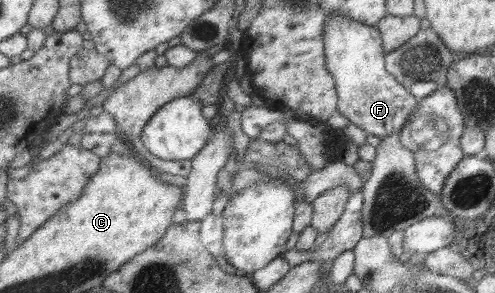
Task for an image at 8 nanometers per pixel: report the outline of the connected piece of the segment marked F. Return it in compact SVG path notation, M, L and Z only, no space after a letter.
M330 16L321 35L324 44L324 61L327 71L333 76L336 89L336 109L341 116L367 135L378 138L400 132L417 101L384 68L382 40L375 26L365 26L343 16Z

